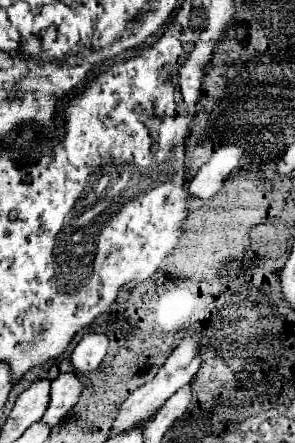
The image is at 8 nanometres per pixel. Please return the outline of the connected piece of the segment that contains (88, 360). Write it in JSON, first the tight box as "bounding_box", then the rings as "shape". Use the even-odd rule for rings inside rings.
{"bounding_box":[70,332,108,372],"shape":[[[104,332],[84,334],[84,338],[74,348],[70,360],[76,368],[76,372],[90,372],[96,370],[106,356],[108,350],[108,336]]]}

